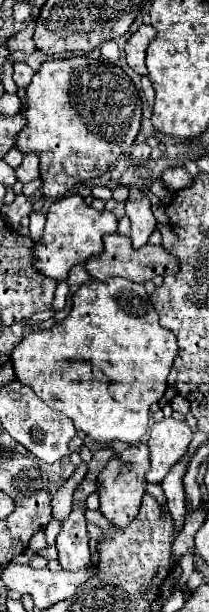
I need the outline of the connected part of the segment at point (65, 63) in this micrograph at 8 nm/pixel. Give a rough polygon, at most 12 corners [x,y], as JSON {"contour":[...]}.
{"contour":[[46,61],[16,147],[40,191],[104,175],[140,131],[122,67]]}

